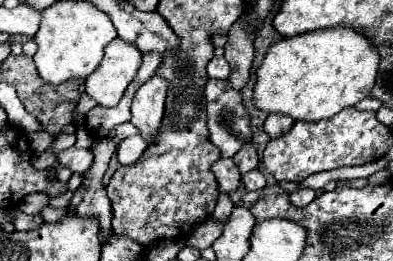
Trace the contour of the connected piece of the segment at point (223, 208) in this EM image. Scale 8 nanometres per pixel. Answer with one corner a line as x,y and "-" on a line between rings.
221,193
219,199
217,199
217,207
215,207
215,211
213,211
213,217
215,217
217,221
225,223
225,221
229,219
231,211
233,211
233,201
229,199
229,195
223,195
223,193

